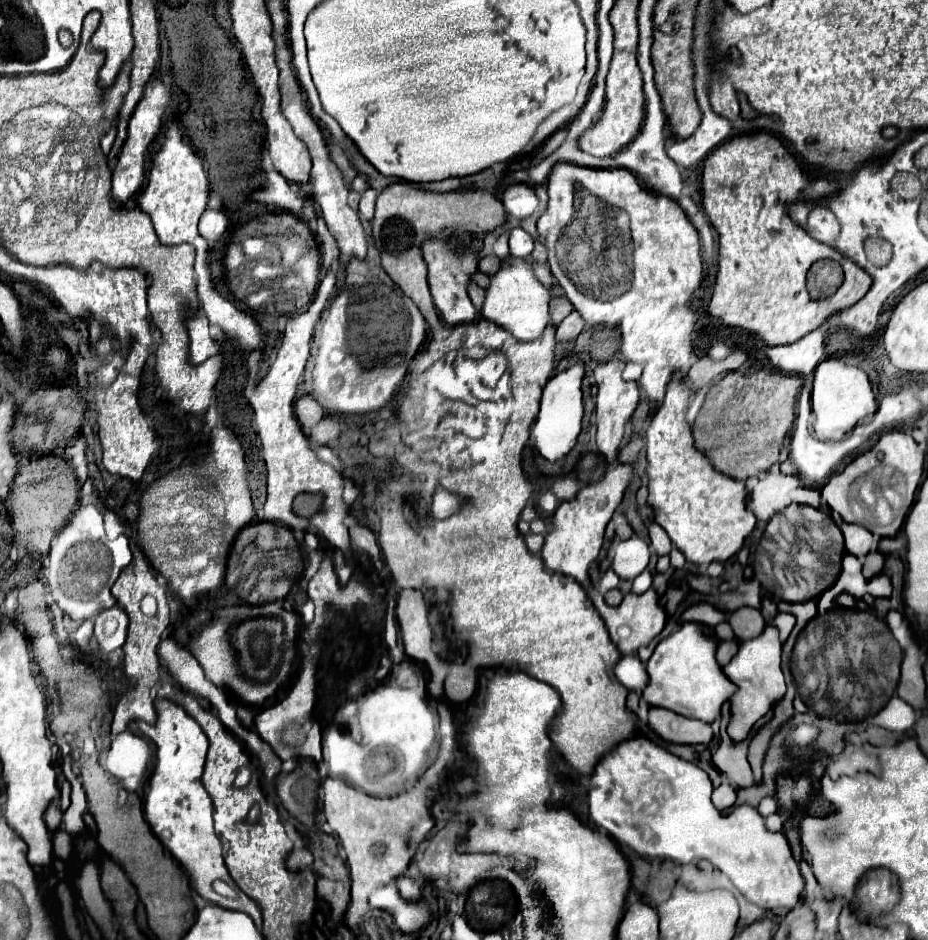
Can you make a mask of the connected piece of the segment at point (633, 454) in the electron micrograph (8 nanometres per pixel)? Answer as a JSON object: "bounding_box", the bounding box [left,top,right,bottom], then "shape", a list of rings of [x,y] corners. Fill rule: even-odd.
{"bounding_box":[618,434,642,464],"shape":[[[636,434],[632,436],[632,440],[630,440],[630,444],[626,444],[624,448],[622,448],[622,456],[618,456],[618,462],[622,462],[622,464],[636,464],[638,462],[638,452],[640,452],[640,448],[642,448],[642,438],[638,438]]]}

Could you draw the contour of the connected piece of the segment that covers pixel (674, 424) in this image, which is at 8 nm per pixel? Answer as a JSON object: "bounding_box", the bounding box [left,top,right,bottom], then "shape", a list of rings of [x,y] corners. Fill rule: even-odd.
{"bounding_box":[646,376,756,566],"shape":[[[676,376],[668,384],[666,398],[660,410],[656,412],[656,416],[652,418],[650,428],[646,430],[646,444],[648,444],[648,470],[646,472],[648,472],[648,492],[650,492],[648,506],[652,508],[654,522],[660,524],[668,532],[672,544],[686,556],[686,560],[692,564],[704,566],[714,560],[726,562],[736,552],[740,552],[746,538],[756,528],[756,516],[746,506],[748,490],[746,490],[744,480],[734,480],[726,474],[716,472],[710,460],[702,452],[696,450],[692,428],[686,420],[688,404],[690,404],[690,388]]]}

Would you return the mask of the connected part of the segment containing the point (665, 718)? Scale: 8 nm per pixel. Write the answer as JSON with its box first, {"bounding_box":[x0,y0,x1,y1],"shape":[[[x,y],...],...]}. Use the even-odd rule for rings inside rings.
{"bounding_box":[648,708,712,746],"shape":[[[650,708],[648,724],[666,742],[688,744],[688,746],[696,746],[696,744],[706,746],[712,740],[712,728],[708,722],[684,718],[676,712],[670,712],[664,708]]]}

